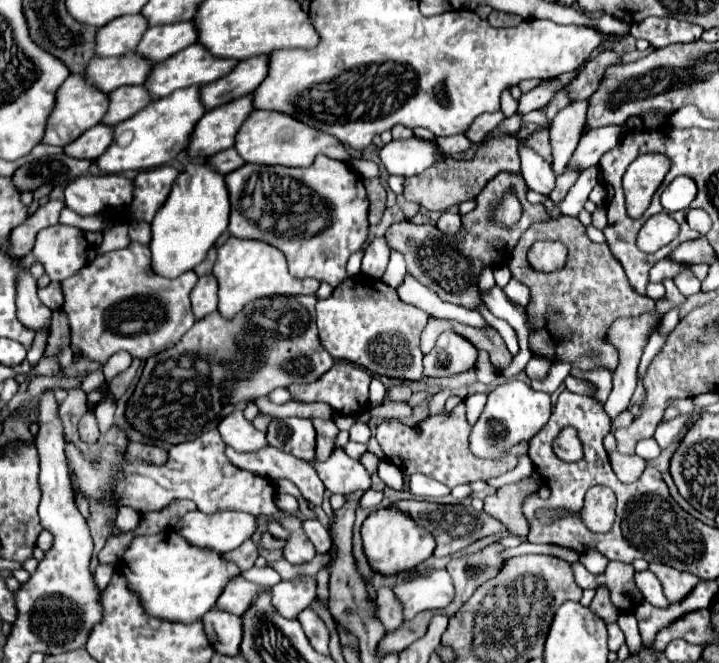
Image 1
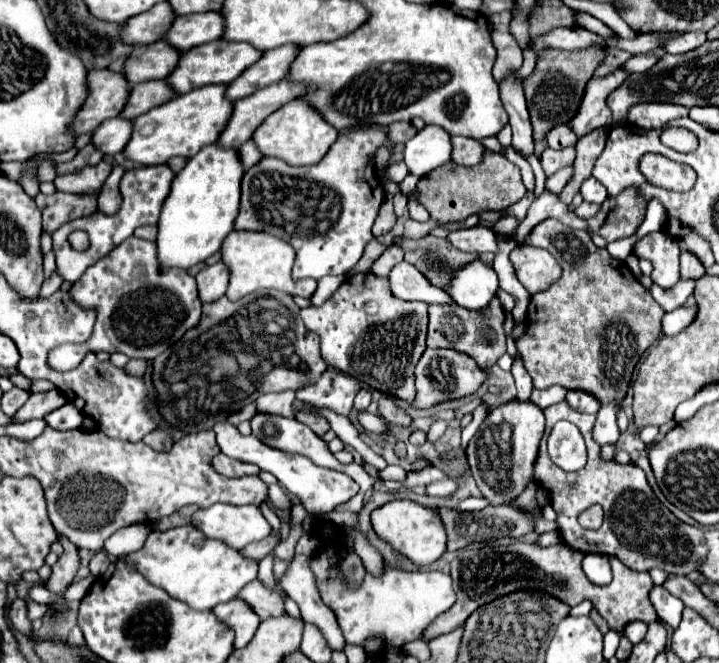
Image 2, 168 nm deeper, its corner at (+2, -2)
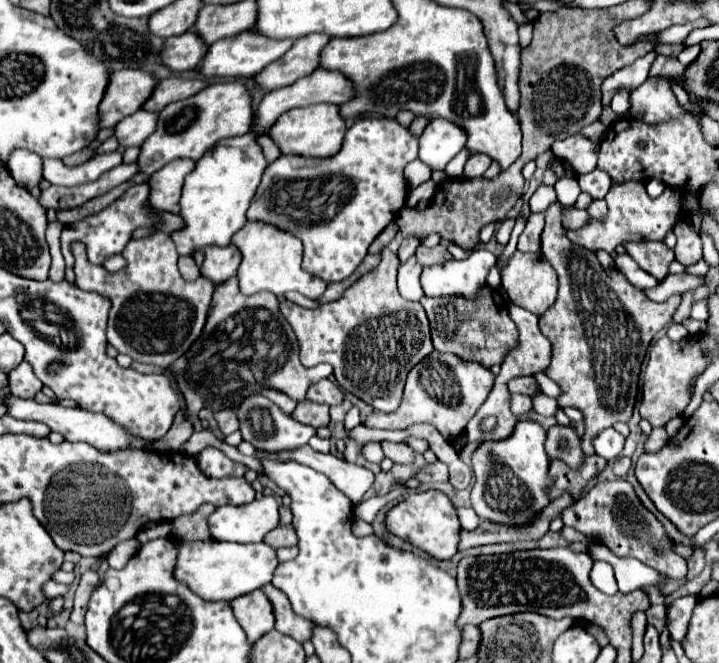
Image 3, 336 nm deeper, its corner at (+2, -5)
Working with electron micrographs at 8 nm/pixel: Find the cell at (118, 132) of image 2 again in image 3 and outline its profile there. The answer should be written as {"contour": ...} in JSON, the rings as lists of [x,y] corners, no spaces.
{"contour":[[[136,111],[128,115],[124,121],[120,121],[114,127],[114,137],[118,139],[120,147],[140,147],[144,137],[148,137],[156,129],[156,119],[158,113],[148,113],[148,111]]]}

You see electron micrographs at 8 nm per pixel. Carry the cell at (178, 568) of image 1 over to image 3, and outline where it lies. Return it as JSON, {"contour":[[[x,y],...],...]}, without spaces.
{"contour":[[[178,541],[174,577],[188,585],[192,593],[206,601],[232,601],[240,595],[260,589],[272,579],[278,565],[276,551],[266,543],[224,543],[224,541]]]}

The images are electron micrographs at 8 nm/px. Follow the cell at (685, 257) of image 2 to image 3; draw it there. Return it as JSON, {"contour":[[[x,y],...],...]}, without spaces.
{"contour":[[[680,221],[674,229],[674,235],[678,239],[676,247],[674,247],[674,253],[676,253],[676,259],[684,265],[684,267],[690,267],[694,263],[698,263],[702,259],[702,241],[698,237],[696,231],[692,231],[692,227],[684,221]]]}

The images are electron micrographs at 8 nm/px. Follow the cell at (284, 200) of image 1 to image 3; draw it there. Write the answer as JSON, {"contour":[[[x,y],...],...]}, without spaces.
{"contour":[[[358,119],[338,155],[330,159],[280,155],[270,163],[248,209],[248,221],[270,223],[296,235],[304,243],[302,269],[326,283],[338,283],[352,275],[376,235],[402,209],[406,199],[402,171],[416,157],[418,141],[396,119]]]}

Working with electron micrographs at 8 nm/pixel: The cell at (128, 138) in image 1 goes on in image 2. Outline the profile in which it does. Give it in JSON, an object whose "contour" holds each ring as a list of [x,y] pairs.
{"contour":[[[228,84],[200,86],[136,118],[132,140],[124,148],[126,158],[142,166],[156,166],[166,164],[172,156],[192,158],[204,144],[216,142],[224,132],[234,108],[234,104],[226,98],[226,88]]]}

